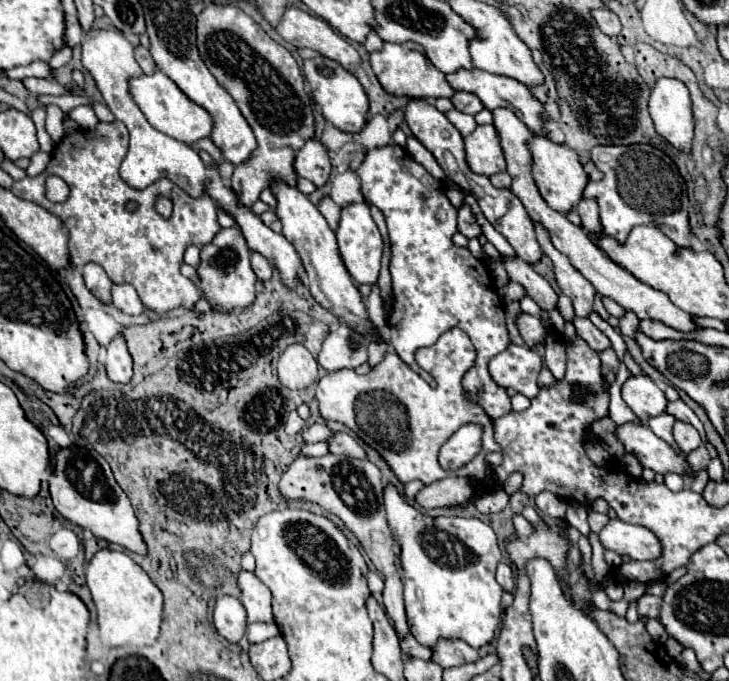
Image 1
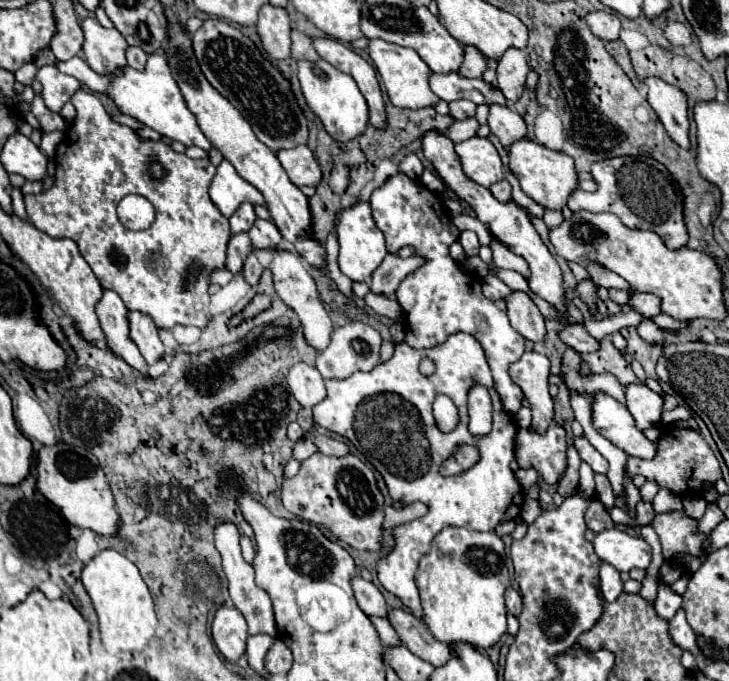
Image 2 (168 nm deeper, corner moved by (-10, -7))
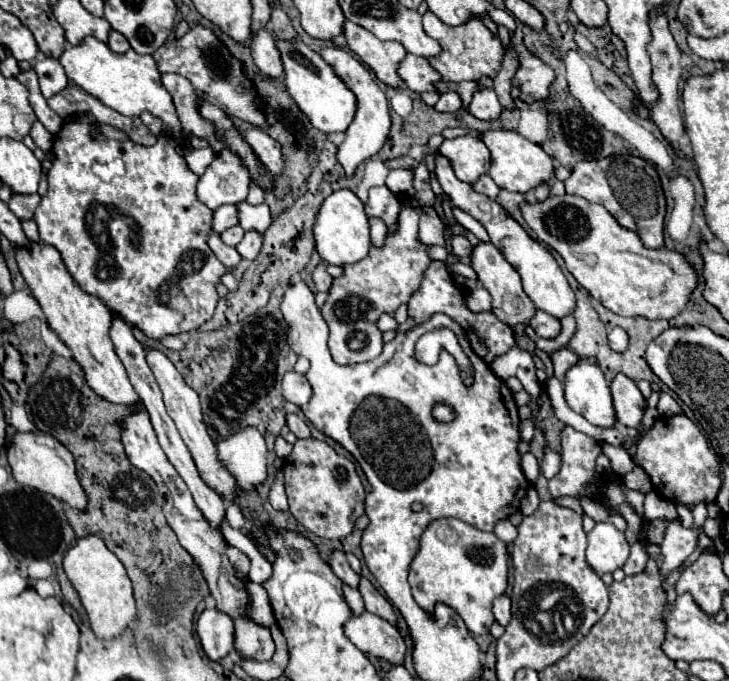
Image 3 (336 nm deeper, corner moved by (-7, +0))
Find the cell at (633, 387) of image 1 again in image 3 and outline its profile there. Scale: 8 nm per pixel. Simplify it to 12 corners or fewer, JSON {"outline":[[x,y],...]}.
{"outline":[[617,374],[609,388],[617,422],[637,428],[645,398],[635,382]]}

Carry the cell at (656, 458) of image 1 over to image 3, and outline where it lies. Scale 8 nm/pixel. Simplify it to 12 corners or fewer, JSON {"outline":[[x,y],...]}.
{"outline":[[593,358],[563,382],[569,408],[595,426],[615,426],[609,384]]}

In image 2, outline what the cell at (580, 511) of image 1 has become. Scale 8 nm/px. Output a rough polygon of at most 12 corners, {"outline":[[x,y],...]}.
{"outline":[[600,565],[604,599],[614,603],[622,595],[620,573]]}

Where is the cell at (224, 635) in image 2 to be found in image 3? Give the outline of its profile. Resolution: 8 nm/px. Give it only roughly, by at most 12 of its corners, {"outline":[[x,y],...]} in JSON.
{"outline":[[215,610],[197,618],[197,638],[209,660],[233,650],[233,620]]}

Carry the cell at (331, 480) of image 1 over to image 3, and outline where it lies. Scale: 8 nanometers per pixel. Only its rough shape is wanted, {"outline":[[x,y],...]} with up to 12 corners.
{"outline":[[297,440],[283,460],[289,512],[321,538],[365,512],[355,464]]}

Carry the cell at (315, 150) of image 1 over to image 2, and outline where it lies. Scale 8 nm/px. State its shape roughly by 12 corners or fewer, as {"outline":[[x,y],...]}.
{"outline":[[306,145],[276,157],[296,187],[316,187],[320,163]]}

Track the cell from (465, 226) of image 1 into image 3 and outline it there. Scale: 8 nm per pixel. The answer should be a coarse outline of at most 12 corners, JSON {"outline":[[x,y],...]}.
{"outline":[[455,236],[451,248],[459,258],[471,256],[473,246],[465,236]]}

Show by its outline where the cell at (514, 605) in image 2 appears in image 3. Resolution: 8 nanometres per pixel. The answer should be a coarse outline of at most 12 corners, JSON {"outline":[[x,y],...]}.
{"outline":[[495,598],[495,622],[507,626],[511,620],[511,600]]}

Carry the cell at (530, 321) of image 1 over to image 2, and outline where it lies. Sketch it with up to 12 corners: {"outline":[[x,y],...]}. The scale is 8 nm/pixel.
{"outline":[[526,293],[506,297],[510,325],[534,343],[544,341],[544,317]]}

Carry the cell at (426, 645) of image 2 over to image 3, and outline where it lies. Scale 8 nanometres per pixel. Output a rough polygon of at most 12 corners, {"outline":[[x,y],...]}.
{"outline":[[365,576],[359,594],[371,614],[395,624],[393,606]]}

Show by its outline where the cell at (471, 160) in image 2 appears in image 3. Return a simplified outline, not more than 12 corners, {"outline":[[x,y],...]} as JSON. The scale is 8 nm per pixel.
{"outline":[[477,136],[443,140],[439,154],[461,182],[489,172],[491,156]]}

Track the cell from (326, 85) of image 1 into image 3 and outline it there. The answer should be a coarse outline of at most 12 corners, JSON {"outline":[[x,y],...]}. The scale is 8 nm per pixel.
{"outline":[[277,40],[287,92],[323,134],[345,132],[353,92],[303,42]]}

